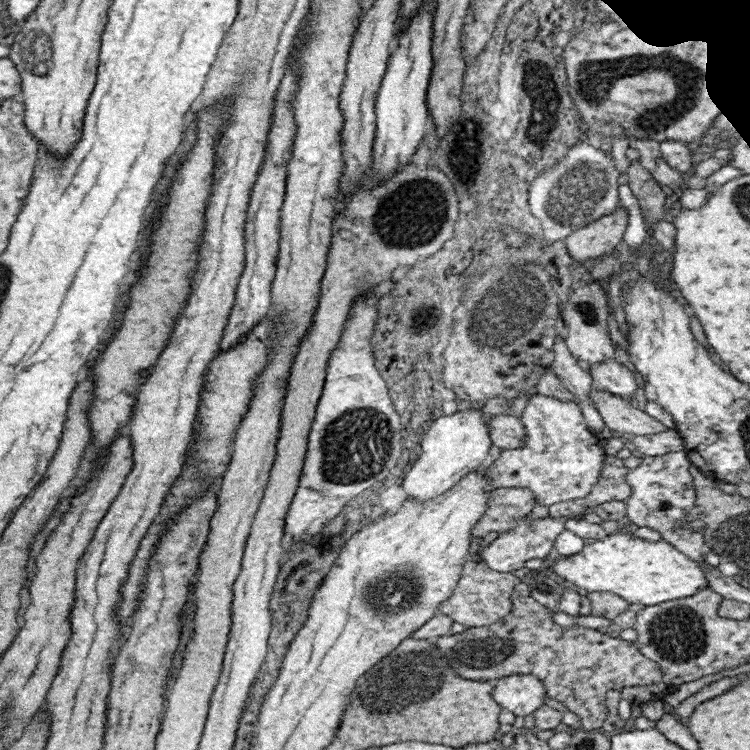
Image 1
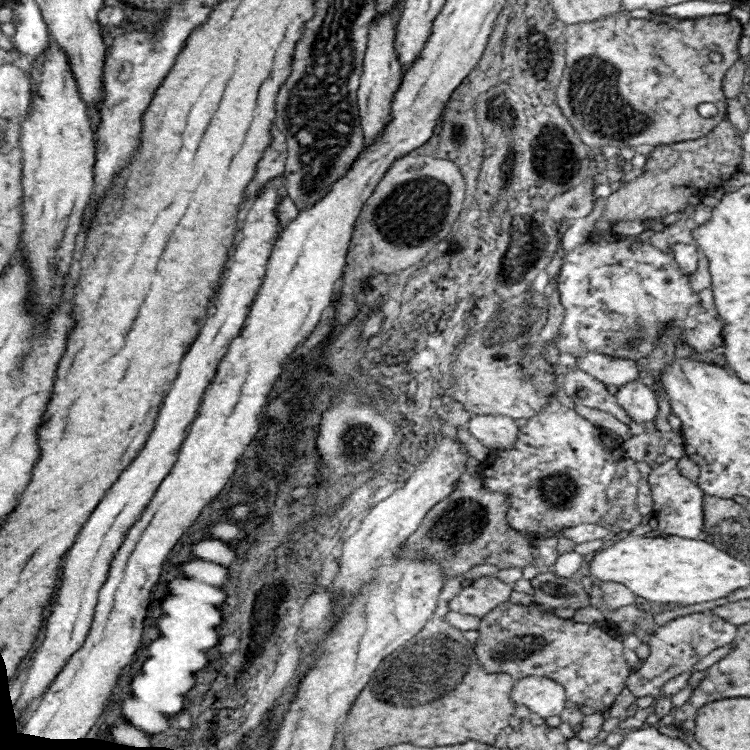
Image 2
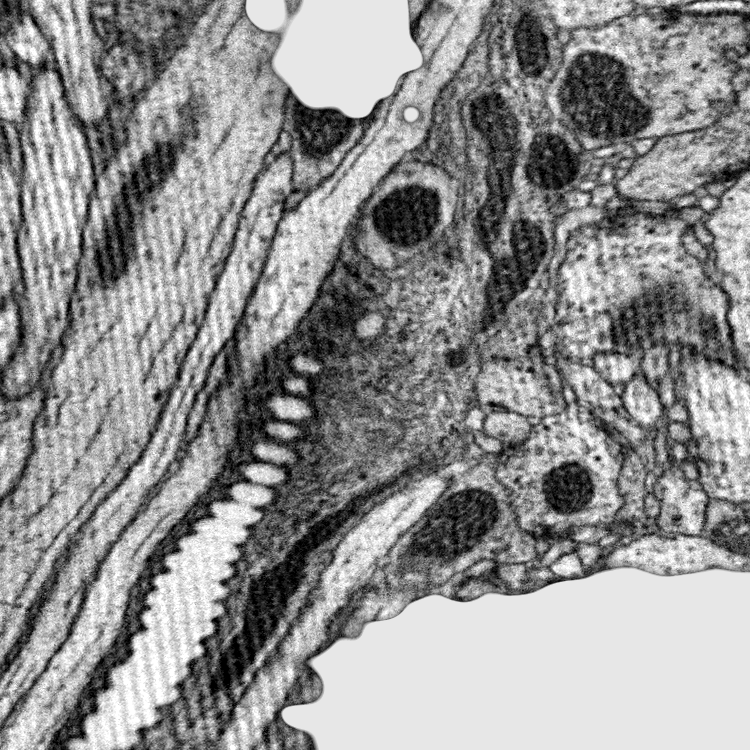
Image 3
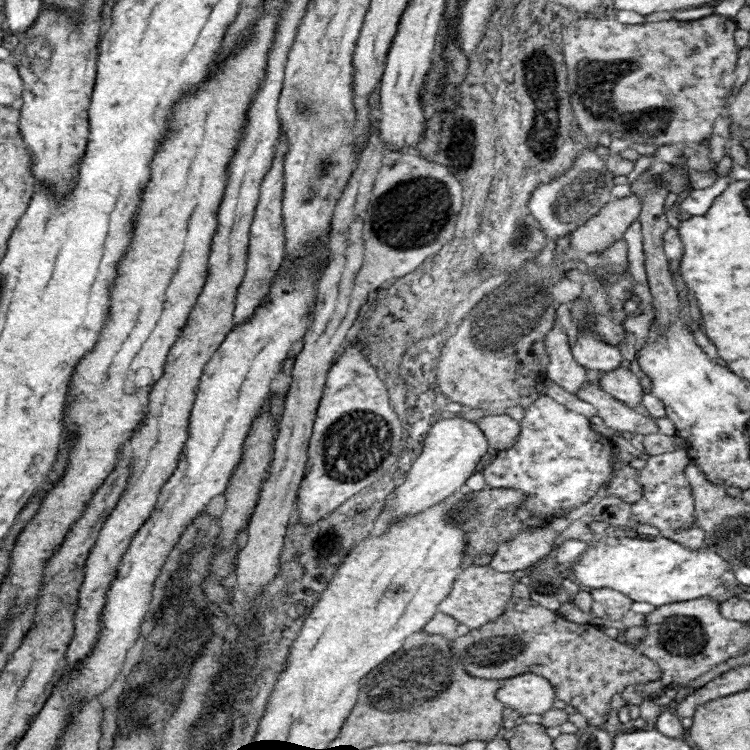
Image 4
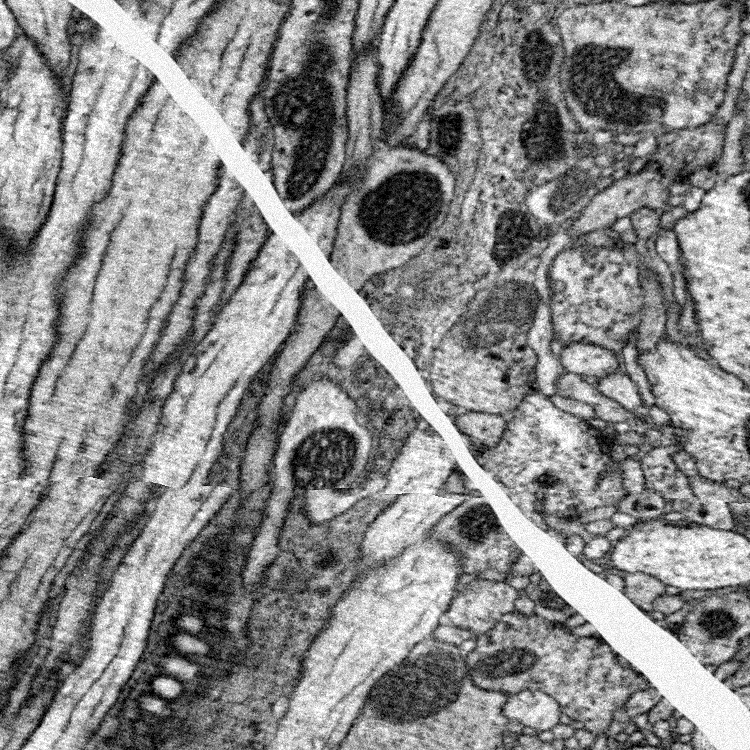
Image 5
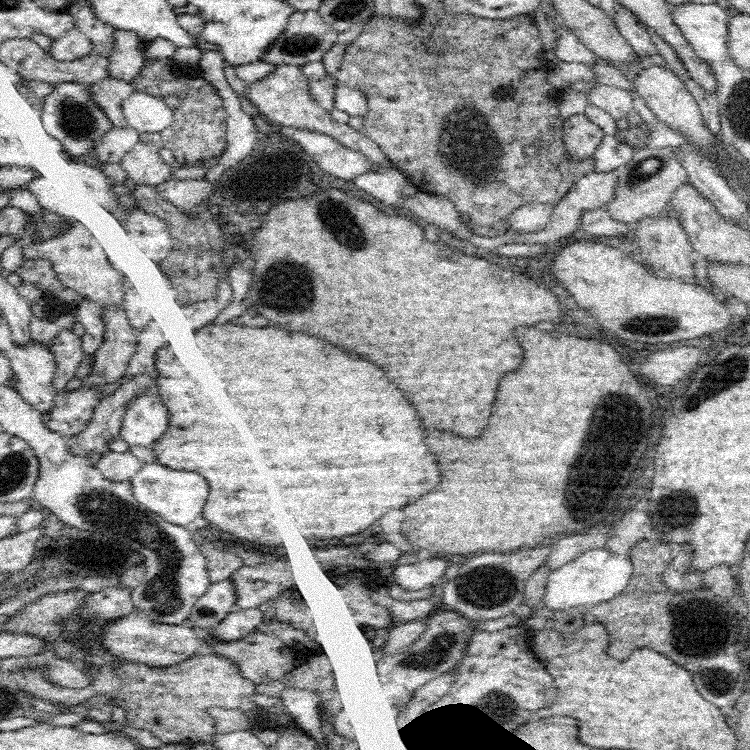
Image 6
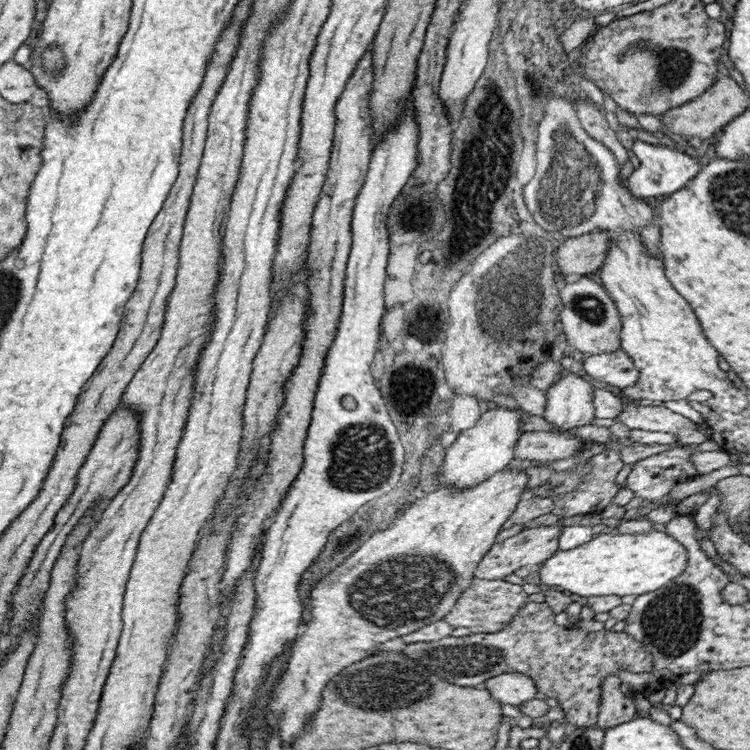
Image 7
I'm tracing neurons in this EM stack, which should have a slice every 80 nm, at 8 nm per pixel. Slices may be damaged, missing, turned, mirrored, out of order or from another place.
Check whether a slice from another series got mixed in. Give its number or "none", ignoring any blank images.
6

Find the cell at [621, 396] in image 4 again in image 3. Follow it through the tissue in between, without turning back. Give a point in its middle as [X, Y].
[638, 398]

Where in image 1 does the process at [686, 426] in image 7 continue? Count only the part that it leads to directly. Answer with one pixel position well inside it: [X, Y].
[617, 414]

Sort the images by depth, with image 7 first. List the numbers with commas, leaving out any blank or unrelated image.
7, 1, 4, 5, 2, 3

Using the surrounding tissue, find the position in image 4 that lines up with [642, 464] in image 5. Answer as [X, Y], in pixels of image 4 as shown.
[648, 473]

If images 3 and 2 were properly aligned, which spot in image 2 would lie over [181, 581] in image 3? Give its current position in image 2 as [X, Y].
[189, 587]

